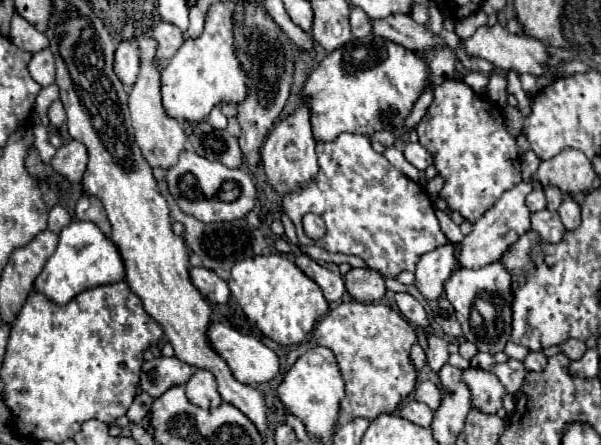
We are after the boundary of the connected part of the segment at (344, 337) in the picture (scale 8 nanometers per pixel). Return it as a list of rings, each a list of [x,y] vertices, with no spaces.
[[[342,302],[316,324],[312,336],[320,346],[326,346],[336,354],[346,384],[338,426],[344,426],[354,418],[374,420],[378,414],[394,412],[398,404],[414,392],[418,370],[410,360],[410,348],[418,342],[418,336],[398,310],[386,304]]]

